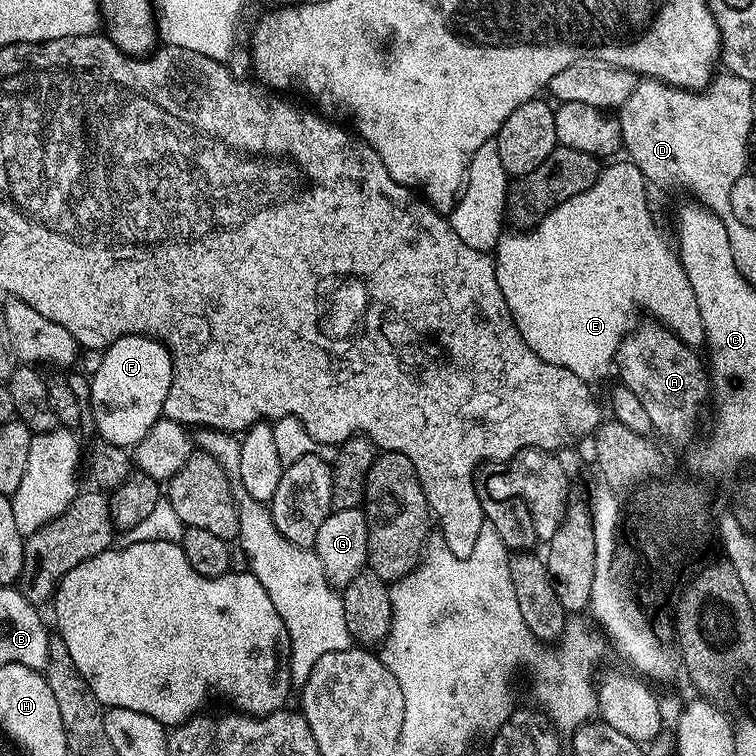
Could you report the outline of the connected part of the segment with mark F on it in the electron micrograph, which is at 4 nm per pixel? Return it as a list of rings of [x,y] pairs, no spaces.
[[[123,336],[103,349],[98,370],[91,373],[90,381],[98,436],[116,447],[132,450],[150,426],[161,419],[172,385],[172,355],[167,346],[150,336]]]

